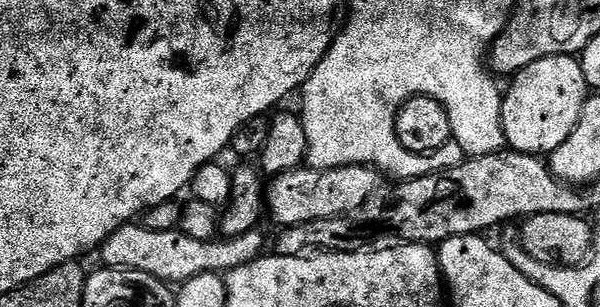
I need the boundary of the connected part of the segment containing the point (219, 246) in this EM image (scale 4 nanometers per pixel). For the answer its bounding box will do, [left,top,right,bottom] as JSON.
[98,222,266,286]

